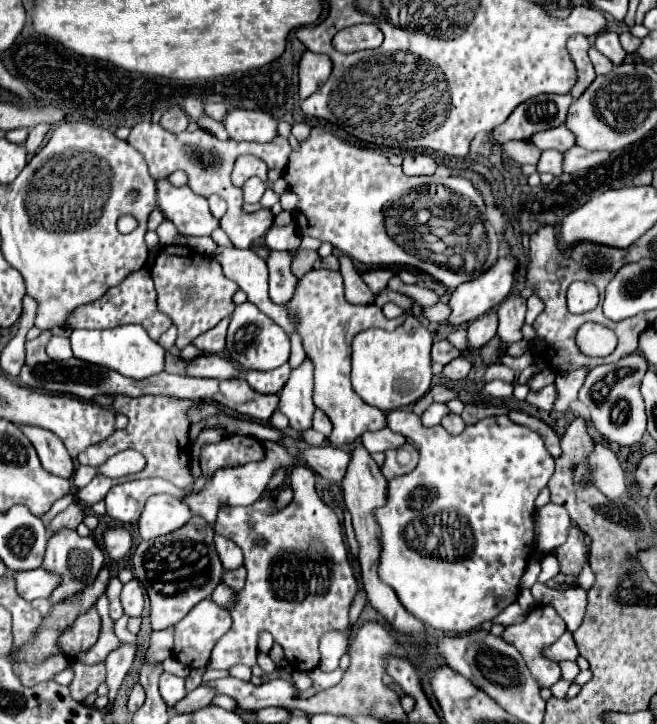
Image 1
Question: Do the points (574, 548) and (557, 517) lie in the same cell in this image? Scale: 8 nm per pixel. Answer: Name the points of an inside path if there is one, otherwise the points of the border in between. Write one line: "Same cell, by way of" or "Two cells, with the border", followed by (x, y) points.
Two cells, with the border (553, 553), (553, 551), (556, 548), (558, 548), (558, 546), (561, 546), (562, 544), (566, 543), (568, 528), (571, 526), (571, 521)

